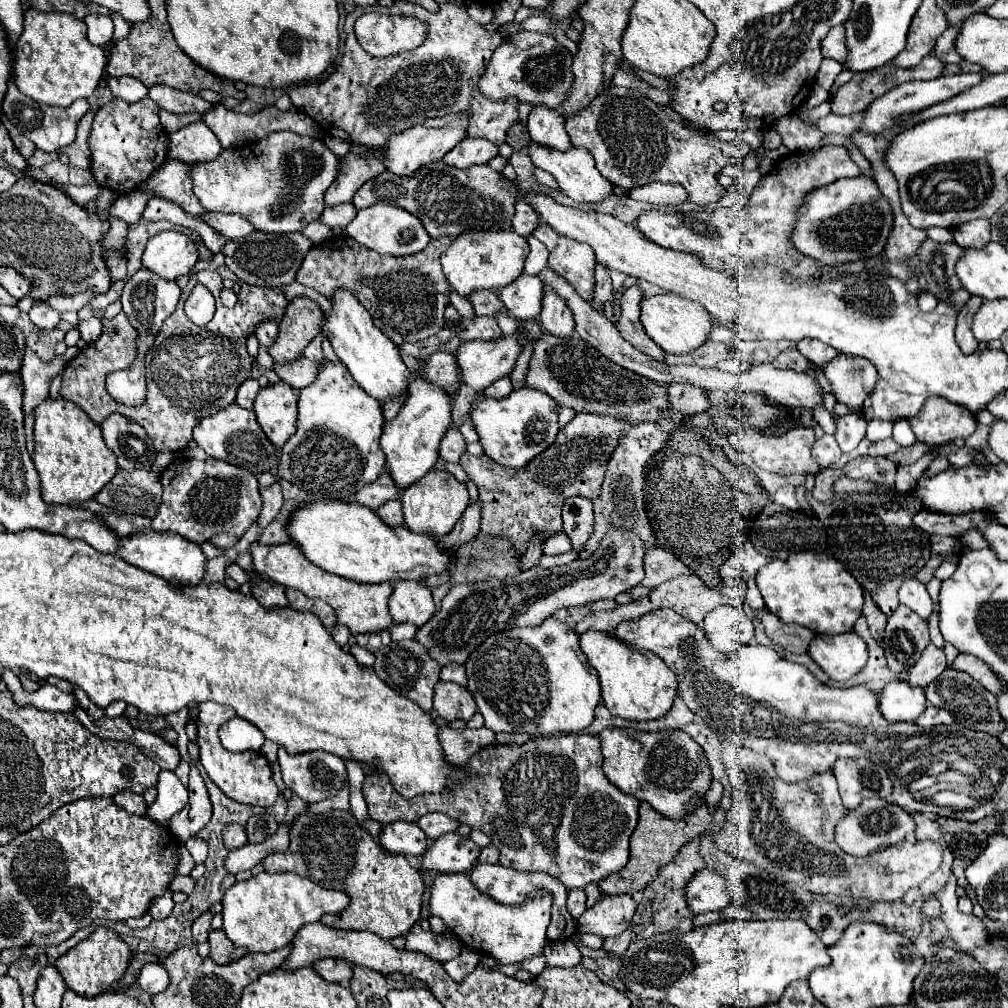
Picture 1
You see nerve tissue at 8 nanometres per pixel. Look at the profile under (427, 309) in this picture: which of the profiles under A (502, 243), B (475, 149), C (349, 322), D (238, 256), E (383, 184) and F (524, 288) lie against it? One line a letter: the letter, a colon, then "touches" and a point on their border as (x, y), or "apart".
A: touches (441, 265)
B: apart
C: touches (369, 314)
D: touches (302, 262)
E: touches (441, 237)
F: apart

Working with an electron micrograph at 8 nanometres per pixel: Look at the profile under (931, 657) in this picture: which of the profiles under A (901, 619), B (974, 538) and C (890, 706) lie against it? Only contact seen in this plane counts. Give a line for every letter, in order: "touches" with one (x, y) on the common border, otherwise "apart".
A: touches (920, 656)
B: apart
C: touches (915, 686)

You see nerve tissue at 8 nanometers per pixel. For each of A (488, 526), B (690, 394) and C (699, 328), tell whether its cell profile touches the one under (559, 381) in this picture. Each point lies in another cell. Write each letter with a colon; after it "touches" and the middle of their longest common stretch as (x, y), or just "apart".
A: touches (606, 415)
B: touches (668, 397)
C: apart

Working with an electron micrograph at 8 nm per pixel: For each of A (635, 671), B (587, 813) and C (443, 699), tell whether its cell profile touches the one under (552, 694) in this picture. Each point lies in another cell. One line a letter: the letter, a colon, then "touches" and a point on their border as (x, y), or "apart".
A: touches (591, 666)
B: touches (557, 734)
C: touches (473, 698)

